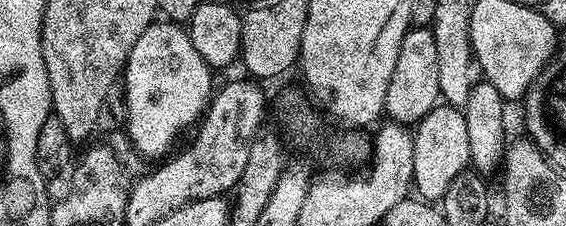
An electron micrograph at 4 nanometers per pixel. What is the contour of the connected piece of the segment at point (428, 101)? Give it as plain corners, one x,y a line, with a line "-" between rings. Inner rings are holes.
413,26
399,46
399,58
387,85
384,115
392,123
416,126
441,100
439,90
439,57
435,51
432,27

